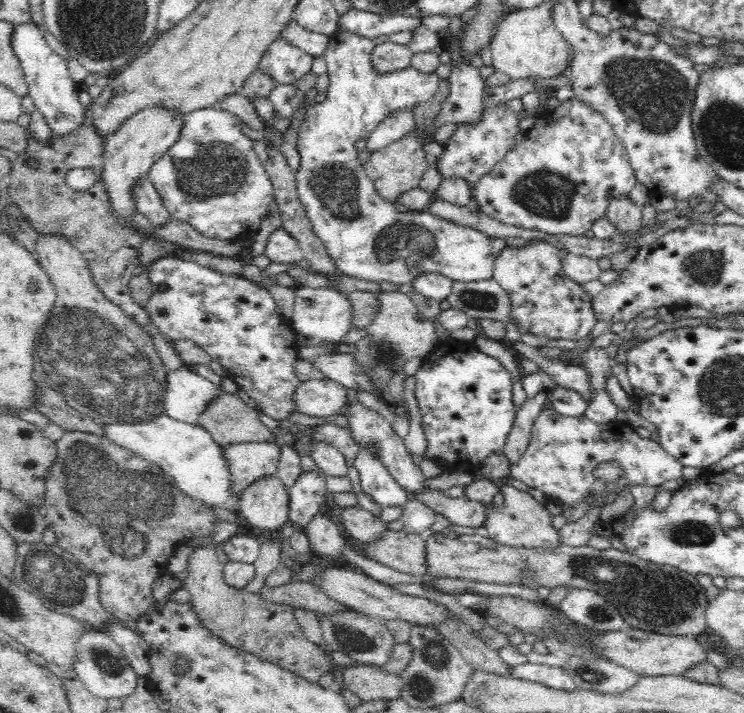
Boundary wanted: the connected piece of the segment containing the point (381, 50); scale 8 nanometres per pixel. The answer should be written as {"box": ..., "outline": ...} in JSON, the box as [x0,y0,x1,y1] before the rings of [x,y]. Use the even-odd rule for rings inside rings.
{"box":[372,42,414,74],"outline":[[[384,42],[378,44],[372,52],[372,66],[376,72],[386,74],[392,70],[402,70],[412,64],[414,52],[406,44],[394,44],[394,42]]]}

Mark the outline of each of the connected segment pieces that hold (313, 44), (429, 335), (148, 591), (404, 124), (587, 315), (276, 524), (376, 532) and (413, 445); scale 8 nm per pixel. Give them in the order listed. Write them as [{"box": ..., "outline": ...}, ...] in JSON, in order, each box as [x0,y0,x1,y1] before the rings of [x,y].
[{"box":[280,20,330,56],"outline":[[[290,20],[288,26],[280,32],[280,40],[312,54],[312,56],[324,56],[326,52],[326,46],[328,46],[328,40],[330,36],[324,36],[320,32],[310,32],[306,30],[304,26],[300,26],[296,20]]]},{"box":[354,292,440,390],"outline":[[[378,292],[380,294],[380,312],[376,314],[374,322],[366,328],[368,336],[360,340],[358,352],[354,354],[356,360],[368,368],[370,378],[376,386],[382,390],[386,388],[386,382],[390,376],[394,376],[396,370],[404,372],[404,364],[410,358],[428,358],[440,344],[432,326],[432,320],[424,320],[420,310],[412,304],[410,294],[402,292]]]},{"box":[42,430,216,626],"outline":[[[82,430],[64,432],[64,436],[56,440],[56,458],[46,470],[42,508],[48,528],[56,534],[58,548],[76,562],[82,562],[88,572],[98,574],[98,598],[102,608],[128,626],[138,622],[150,608],[156,606],[152,586],[160,574],[168,572],[168,554],[172,554],[172,550],[184,544],[190,536],[210,534],[216,522],[214,514],[204,508],[202,502],[184,494],[158,464],[128,452],[104,434],[98,436]]]},{"box":[368,108,414,152],"outline":[[[408,108],[396,110],[382,124],[378,124],[378,128],[368,136],[368,150],[378,152],[378,150],[390,146],[392,142],[402,140],[410,132],[414,132],[412,110],[408,110]]]},{"box":[494,242,598,340],"outline":[[[530,242],[524,248],[506,248],[494,270],[494,280],[510,294],[514,304],[512,316],[522,326],[522,334],[546,334],[550,338],[584,340],[598,322],[594,316],[594,300],[588,298],[582,288],[568,280],[562,270],[560,252],[548,242]]]},{"box":[238,476,290,534],"outline":[[[262,476],[242,490],[238,512],[242,522],[276,534],[290,520],[290,492],[278,476]]]},{"box":[336,504,388,542],"outline":[[[358,504],[336,508],[336,518],[344,524],[354,542],[374,542],[388,528],[388,524],[382,524],[376,514],[360,508]]]},{"box":[404,376,426,460],"outline":[[[406,376],[404,380],[404,400],[408,400],[408,406],[410,406],[410,414],[412,414],[412,422],[410,422],[410,434],[404,438],[406,442],[406,448],[412,456],[416,456],[416,460],[424,458],[426,454],[426,436],[424,436],[424,430],[422,430],[422,424],[420,424],[420,408],[418,408],[418,402],[416,402],[416,376]]]}]

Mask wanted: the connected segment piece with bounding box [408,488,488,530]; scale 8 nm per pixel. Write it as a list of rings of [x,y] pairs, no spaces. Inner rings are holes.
[[[424,488],[420,492],[408,492],[408,500],[428,506],[432,512],[442,514],[452,524],[472,526],[476,530],[488,518],[488,514],[486,514],[488,506],[486,504],[472,502],[468,498],[462,498],[462,496],[460,498],[450,498],[448,494],[444,494],[440,490],[432,490],[432,488]]]

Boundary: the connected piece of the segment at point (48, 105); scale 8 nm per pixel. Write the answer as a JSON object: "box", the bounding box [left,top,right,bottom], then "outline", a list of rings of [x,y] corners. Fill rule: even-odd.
{"box":[12,22,88,136],"outline":[[[34,22],[16,24],[14,32],[12,32],[12,48],[26,74],[26,82],[30,86],[30,96],[34,98],[36,108],[44,114],[52,134],[66,136],[72,130],[80,128],[84,122],[88,122],[88,108],[84,108],[78,102],[78,82],[72,80],[68,62],[48,48],[48,44],[44,40],[44,28],[36,26]]]}

